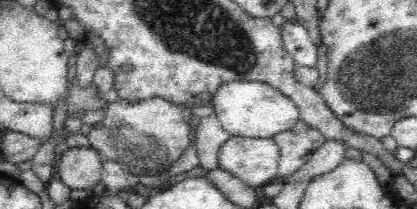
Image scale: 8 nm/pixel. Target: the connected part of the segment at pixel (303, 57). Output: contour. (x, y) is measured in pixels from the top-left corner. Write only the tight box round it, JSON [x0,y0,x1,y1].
[280,20,317,67]

